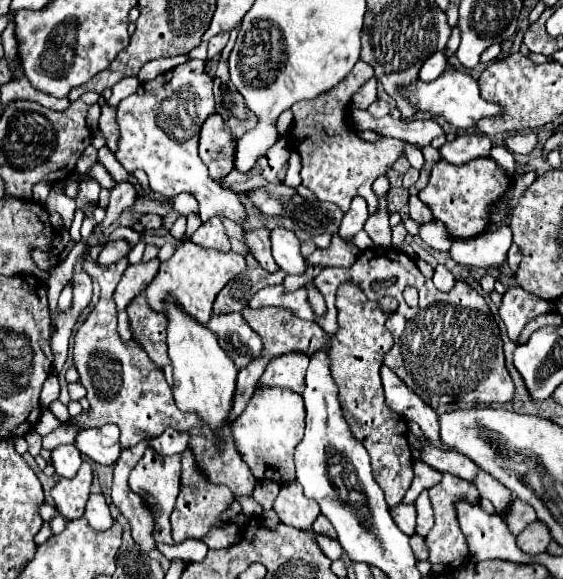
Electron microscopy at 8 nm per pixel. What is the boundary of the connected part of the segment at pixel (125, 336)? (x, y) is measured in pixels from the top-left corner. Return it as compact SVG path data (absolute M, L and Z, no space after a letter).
M125 310L118 313L118 323L117 323L117 330L121 339L124 342L128 342L132 339L132 332L130 329L130 321L128 315Z

